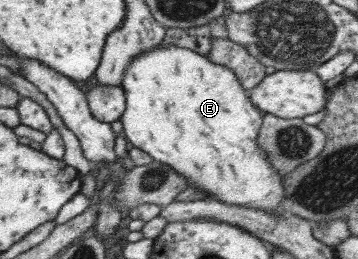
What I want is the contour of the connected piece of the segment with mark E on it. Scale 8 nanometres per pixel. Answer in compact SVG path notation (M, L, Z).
M158 44L152 50L136 54L136 58L126 64L121 88L125 108L119 121L130 145L146 152L151 160L172 166L174 172L188 180L186 187L202 188L208 192L208 198L228 205L280 212L278 204L285 199L286 193L282 187L282 175L270 167L266 153L257 141L262 112L250 103L248 92L244 91L230 68L214 64L207 56L188 48Z

